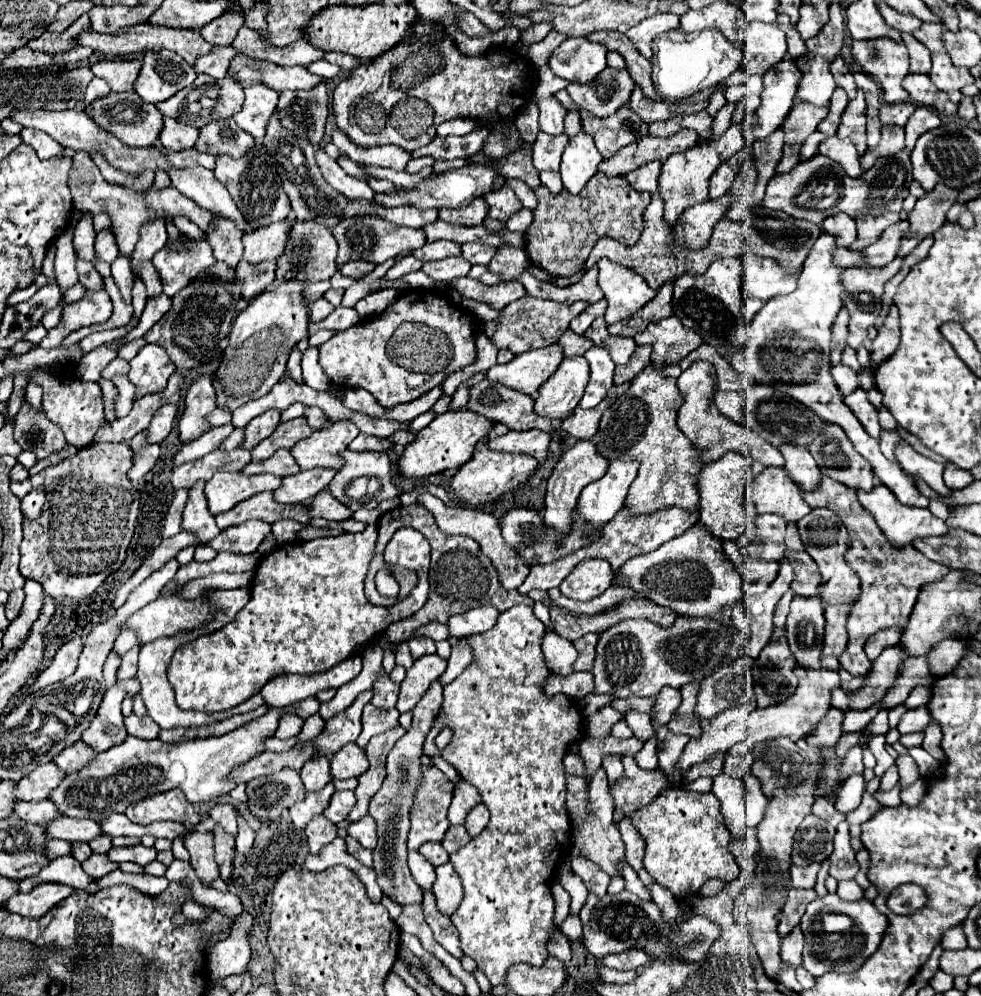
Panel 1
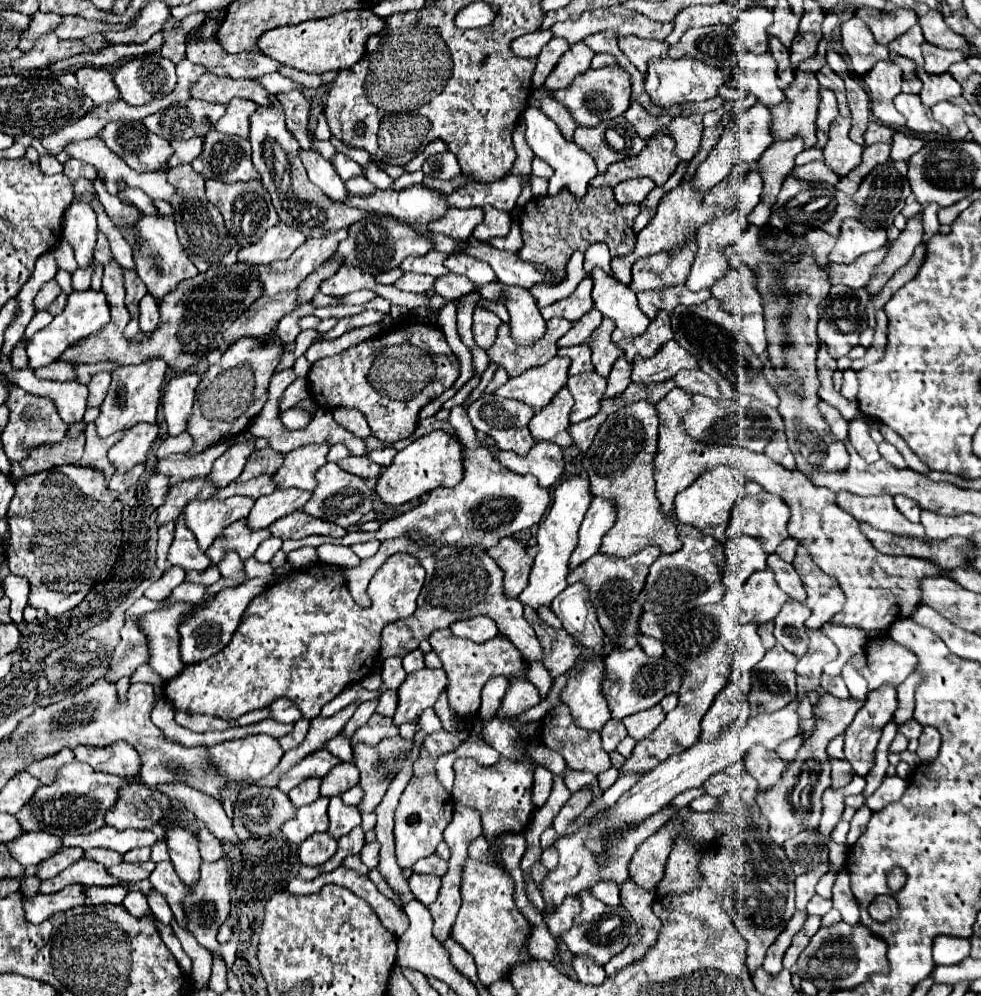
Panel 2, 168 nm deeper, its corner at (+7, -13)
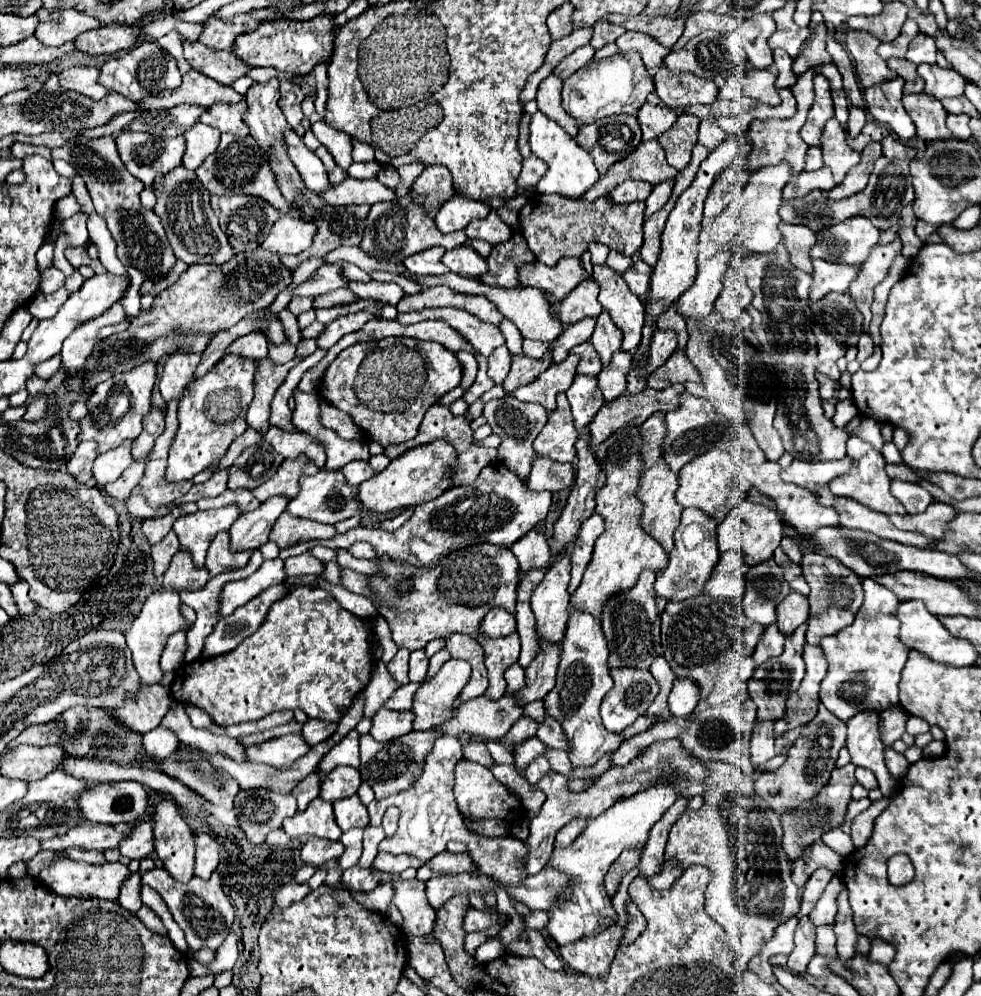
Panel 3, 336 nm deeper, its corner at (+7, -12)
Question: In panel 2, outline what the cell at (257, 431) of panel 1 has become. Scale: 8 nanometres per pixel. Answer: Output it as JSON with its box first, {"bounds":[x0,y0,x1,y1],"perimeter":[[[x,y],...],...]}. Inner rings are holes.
{"bounds":[210,439,256,487],"perimeter":[[[248,439],[248,441],[242,441],[242,443],[234,443],[228,447],[226,453],[222,453],[212,471],[210,471],[210,479],[218,485],[218,487],[226,487],[228,483],[232,483],[234,479],[238,479],[238,475],[242,473],[244,465],[246,465],[246,459],[252,455],[252,451],[256,449],[254,445],[254,439]]]}

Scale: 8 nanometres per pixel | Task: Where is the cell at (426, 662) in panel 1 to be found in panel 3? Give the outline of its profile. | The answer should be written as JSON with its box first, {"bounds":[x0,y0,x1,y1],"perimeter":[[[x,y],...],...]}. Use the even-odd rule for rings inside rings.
{"bounds":[412,660,472,732],"perimeter":[[[448,660],[440,672],[432,678],[422,682],[420,690],[414,696],[412,712],[416,714],[414,730],[424,732],[434,726],[444,724],[444,720],[454,716],[456,700],[468,684],[472,666],[464,660]]]}

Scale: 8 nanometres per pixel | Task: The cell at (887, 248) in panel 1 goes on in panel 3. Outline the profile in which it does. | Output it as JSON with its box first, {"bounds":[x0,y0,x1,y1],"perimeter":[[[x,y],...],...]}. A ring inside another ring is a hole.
{"bounds":[810,260,856,302],"perimeter":[[[812,260],[812,286],[810,286],[810,300],[816,302],[830,292],[848,292],[850,282],[856,278],[856,266],[846,264],[832,264],[826,260]]]}

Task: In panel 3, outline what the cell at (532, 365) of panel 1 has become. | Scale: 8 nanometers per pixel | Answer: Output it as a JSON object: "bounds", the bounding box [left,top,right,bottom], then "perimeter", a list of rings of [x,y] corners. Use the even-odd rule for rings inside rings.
{"bounds":[512,354,580,412],"perimeter":[[[570,354],[564,362],[548,366],[534,382],[518,388],[512,392],[514,398],[522,402],[538,402],[542,404],[548,412],[556,408],[556,394],[566,392],[576,376],[576,366],[580,358],[576,354]]]}

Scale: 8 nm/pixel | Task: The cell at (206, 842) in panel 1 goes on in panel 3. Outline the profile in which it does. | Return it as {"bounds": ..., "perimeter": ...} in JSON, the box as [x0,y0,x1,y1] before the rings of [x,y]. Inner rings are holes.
{"bounds":[152,798,194,882],"perimeter":[[[166,798],[160,800],[152,820],[156,856],[172,878],[188,882],[194,876],[194,834],[176,802]]]}

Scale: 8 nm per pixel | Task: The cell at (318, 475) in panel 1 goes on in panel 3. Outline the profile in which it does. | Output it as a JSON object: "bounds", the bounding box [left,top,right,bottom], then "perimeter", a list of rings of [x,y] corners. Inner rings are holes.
{"bounds":[230,496,288,552],"perimeter":[[[282,496],[266,500],[260,508],[242,514],[230,528],[230,548],[234,552],[258,550],[270,538],[270,530],[278,516],[286,510],[288,500]]]}

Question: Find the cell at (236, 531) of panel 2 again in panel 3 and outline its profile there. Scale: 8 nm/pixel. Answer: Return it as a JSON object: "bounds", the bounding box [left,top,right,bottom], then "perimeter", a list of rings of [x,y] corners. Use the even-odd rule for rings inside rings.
{"bounds":[204,532,250,576],"perimeter":[[[220,532],[210,548],[208,548],[208,556],[206,556],[206,564],[204,568],[210,572],[210,576],[218,576],[220,572],[228,572],[228,570],[236,570],[236,568],[244,568],[244,564],[250,558],[250,552],[230,552],[230,544],[228,544],[228,532]]]}

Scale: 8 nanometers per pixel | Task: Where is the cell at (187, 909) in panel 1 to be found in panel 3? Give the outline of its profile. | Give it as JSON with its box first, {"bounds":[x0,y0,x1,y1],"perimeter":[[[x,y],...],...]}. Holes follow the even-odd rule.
{"bounds":[208,932,238,974],"perimeter":[[[234,932],[228,934],[228,938],[222,942],[222,946],[216,950],[214,960],[208,964],[208,970],[212,974],[222,974],[226,970],[232,970],[238,958],[238,938]]]}

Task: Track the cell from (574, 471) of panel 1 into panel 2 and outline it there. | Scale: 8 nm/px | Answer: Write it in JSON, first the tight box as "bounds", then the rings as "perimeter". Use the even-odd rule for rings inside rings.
{"bounds":[520,475,592,607],"perimeter":[[[574,475],[566,481],[562,481],[560,485],[556,485],[554,493],[552,493],[552,505],[548,515],[544,517],[544,521],[540,521],[538,525],[538,553],[530,571],[530,583],[528,587],[520,593],[520,601],[530,605],[530,607],[540,607],[540,605],[550,605],[552,599],[564,591],[568,587],[566,583],[566,575],[568,575],[568,559],[572,549],[578,543],[578,529],[580,529],[580,521],[584,519],[584,513],[588,511],[588,505],[592,501],[592,493],[590,493],[590,485],[588,485],[588,477],[582,475]]]}

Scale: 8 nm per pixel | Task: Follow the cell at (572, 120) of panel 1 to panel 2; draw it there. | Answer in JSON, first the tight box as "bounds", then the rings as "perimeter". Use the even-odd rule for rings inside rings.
{"bounds":[540,97,576,141],"perimeter":[[[552,97],[542,99],[542,101],[540,101],[540,109],[558,125],[558,129],[560,129],[562,135],[564,135],[564,139],[572,141],[572,135],[574,135],[574,129],[576,129],[576,121],[572,119],[570,111],[568,111],[562,103],[554,101]]]}

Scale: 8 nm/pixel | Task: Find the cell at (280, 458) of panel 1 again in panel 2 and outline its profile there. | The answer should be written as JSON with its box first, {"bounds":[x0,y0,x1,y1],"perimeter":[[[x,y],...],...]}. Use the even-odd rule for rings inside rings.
{"bounds":[214,475,276,499],"perimeter":[[[262,475],[262,477],[256,477],[248,483],[238,483],[238,481],[232,481],[230,485],[222,487],[214,499],[226,499],[226,497],[232,497],[232,495],[246,495],[246,497],[252,497],[252,499],[258,499],[262,495],[270,495],[272,491],[276,489],[276,483],[274,483],[274,477],[272,475]]]}

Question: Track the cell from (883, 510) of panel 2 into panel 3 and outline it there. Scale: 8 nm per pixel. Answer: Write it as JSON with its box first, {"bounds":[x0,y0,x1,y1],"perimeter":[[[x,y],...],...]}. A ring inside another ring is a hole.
{"bounds":[828,436,906,514],"perimeter":[[[852,436],[848,440],[848,458],[852,458],[852,472],[848,472],[848,476],[838,476],[832,480],[832,484],[828,484],[836,496],[852,496],[860,504],[882,514],[906,514],[904,506],[890,494],[890,478],[884,470],[886,462],[878,450],[874,450],[868,442]]]}

